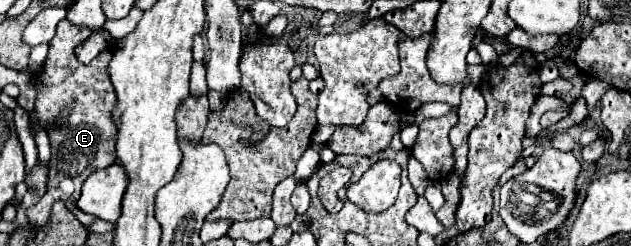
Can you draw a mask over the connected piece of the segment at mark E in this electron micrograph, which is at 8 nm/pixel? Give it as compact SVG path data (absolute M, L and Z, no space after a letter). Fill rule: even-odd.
M66 18L58 22L56 36L50 42L48 56L42 64L42 70L32 76L34 90L38 92L34 114L30 120L30 132L36 136L36 126L40 124L48 138L52 156L48 162L48 182L46 182L46 194L40 198L40 202L26 210L28 220L42 228L50 222L52 204L64 202L64 204L76 204L80 198L80 190L84 180L100 170L108 168L110 164L118 162L116 158L116 122L112 118L114 106L116 106L116 92L108 78L108 62L112 58L112 48L104 48L90 64L82 64L76 56L76 46L86 42L90 38L92 30L78 28L70 24ZM64 110L68 110L68 124L56 126L56 120Z

